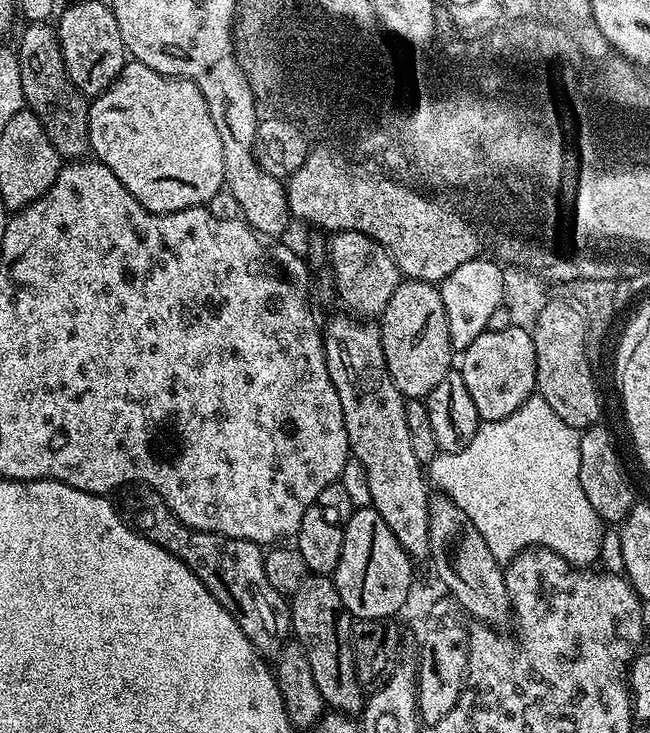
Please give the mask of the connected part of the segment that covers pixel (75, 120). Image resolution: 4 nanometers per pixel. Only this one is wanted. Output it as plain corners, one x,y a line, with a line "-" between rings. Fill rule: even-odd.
25,23
20,36
20,49
15,49
21,68
22,94
26,108
32,111
42,124
46,137
54,150
68,162
87,157
90,152
90,122
88,121
89,97
74,86
62,58
62,46
51,23

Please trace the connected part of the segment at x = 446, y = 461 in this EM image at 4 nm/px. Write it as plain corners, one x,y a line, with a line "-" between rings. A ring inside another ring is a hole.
533,394
525,404
518,406
518,410
514,410
514,414
510,414
501,420
483,421
480,429
474,434
474,438
470,438
470,446
466,446
466,450
443,452
436,456
428,466
428,478
437,491
451,498
463,510
466,518
478,530
478,534
482,534
482,538
486,538
486,546
490,546
490,554
494,554
496,560
507,562
514,559
520,552
527,550
527,548
543,546
549,548
554,554
566,558
566,562
570,562
573,566
587,569
589,566
595,565
600,559
600,547
602,546
606,525
594,510
594,506
590,506
590,502
586,502
586,494
582,494
582,482
578,478
579,445
580,432
566,426
566,422
562,422
562,418
558,418
558,414
554,414
554,410
550,410
550,402
546,402
539,394

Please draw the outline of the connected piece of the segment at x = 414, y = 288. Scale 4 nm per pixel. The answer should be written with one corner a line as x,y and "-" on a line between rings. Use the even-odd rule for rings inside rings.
401,279
394,294
390,294
390,302
386,302
386,310
378,317
378,327
390,378
396,389
407,399
427,398
434,390
434,386
438,386
438,382
442,382
442,378
446,378
446,374
453,371
454,356
452,360
452,355
454,355
454,349
448,329
448,319
446,318
446,310
442,306
440,289
435,283

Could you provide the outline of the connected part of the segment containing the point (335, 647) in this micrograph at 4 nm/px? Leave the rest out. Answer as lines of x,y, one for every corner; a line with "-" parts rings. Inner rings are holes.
309,574
290,597
290,611
291,635
295,643
306,650
306,658
310,658
310,670
314,670
314,682
318,682
318,690
322,690
325,705
345,714
359,713
366,696
356,677
354,654
350,650
350,630
354,617
342,602
335,579

